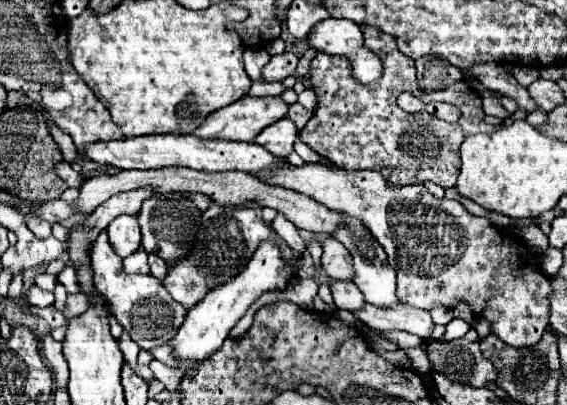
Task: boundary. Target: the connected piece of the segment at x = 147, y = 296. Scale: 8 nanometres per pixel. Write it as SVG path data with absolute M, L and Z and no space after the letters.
M100 232L96 242L92 244L90 258L94 270L94 286L98 294L106 298L110 314L120 322L120 326L128 332L128 336L142 350L152 350L172 340L176 328L180 328L180 322L184 322L186 308L180 308L180 304L176 304L176 300L168 296L168 290L160 284L160 280L152 276L126 274L122 266L122 258L112 250L106 232Z

